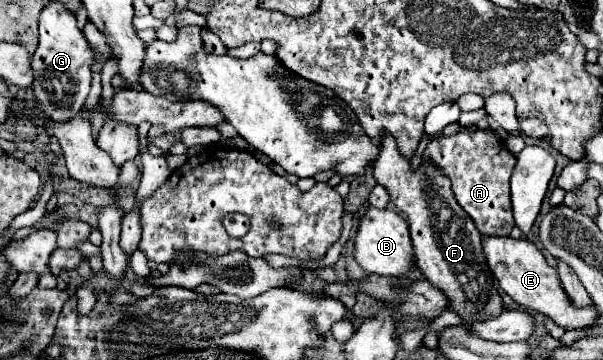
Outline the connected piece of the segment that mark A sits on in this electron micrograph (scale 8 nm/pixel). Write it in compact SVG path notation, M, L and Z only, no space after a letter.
M488 126L475 133L457 133L451 137L435 137L427 145L423 157L433 161L443 173L451 179L451 189L459 201L459 205L473 219L475 227L481 235L509 235L513 229L513 209L511 209L511 193L509 179L515 169L515 155L507 149L505 141L501 141Z

